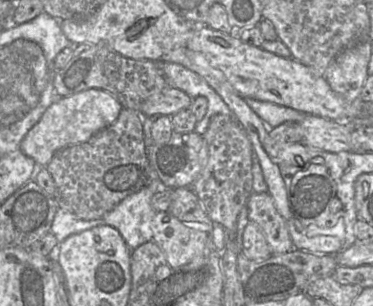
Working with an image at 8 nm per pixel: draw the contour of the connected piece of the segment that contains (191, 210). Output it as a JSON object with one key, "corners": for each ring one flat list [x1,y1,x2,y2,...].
{"corners":[[191,187,172,190,168,212,188,226,211,234,213,222]]}

